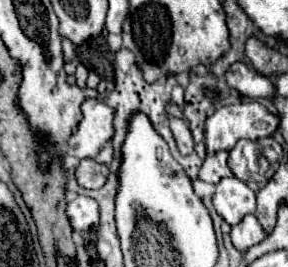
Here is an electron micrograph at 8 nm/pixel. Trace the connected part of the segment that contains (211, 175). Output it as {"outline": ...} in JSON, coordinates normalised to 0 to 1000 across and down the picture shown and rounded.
{"outline":[[[753,566],[747,581],[719,581],[691,640],[691,670],[719,685],[760,685],[774,663],[802,663],[802,655],[809,648],[788,618],[788,566]]]}

